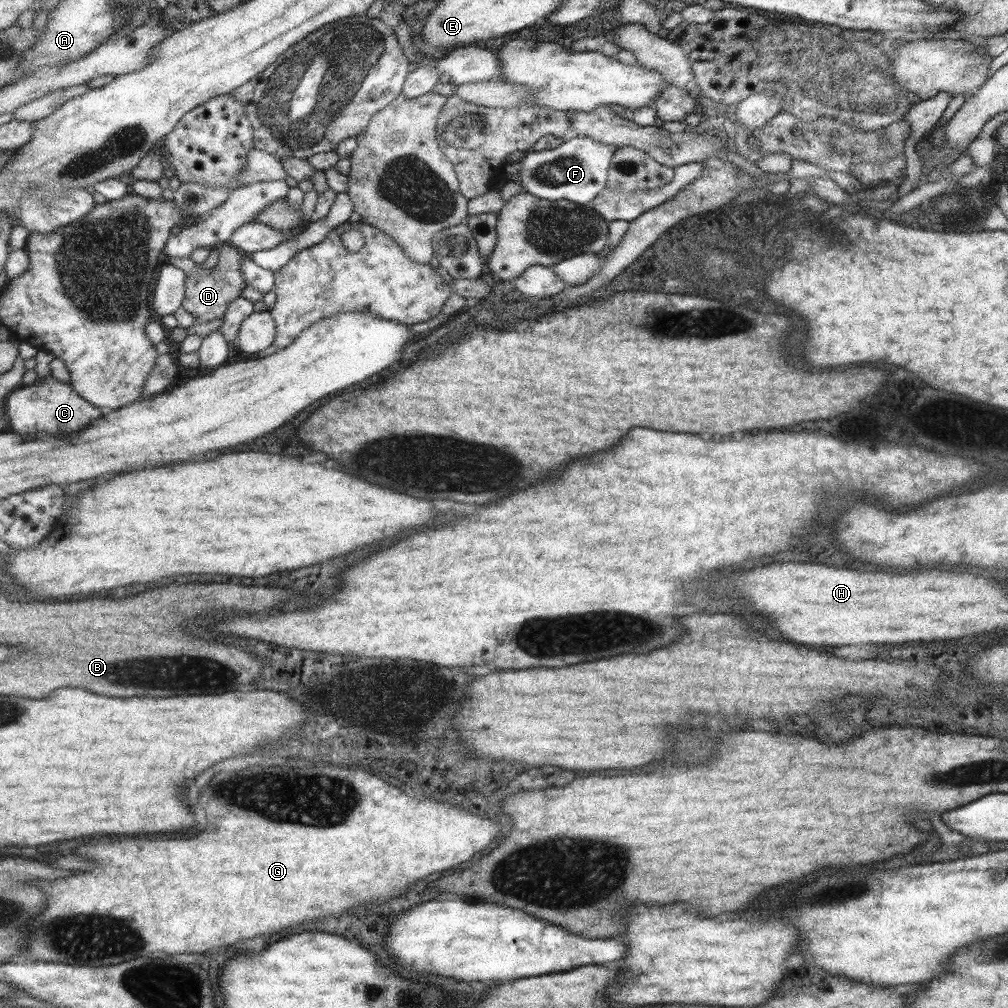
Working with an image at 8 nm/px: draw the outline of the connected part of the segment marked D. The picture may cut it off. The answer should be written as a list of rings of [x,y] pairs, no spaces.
[[[225,243],[219,246],[219,261],[212,274],[193,273],[188,276],[188,294],[184,302],[184,309],[199,318],[197,324],[207,322],[207,320],[217,320],[217,318],[223,319],[230,304],[239,296],[241,288],[246,285],[243,284],[243,278],[237,270],[239,260],[243,259],[243,253],[245,252],[233,248],[230,243]]]

